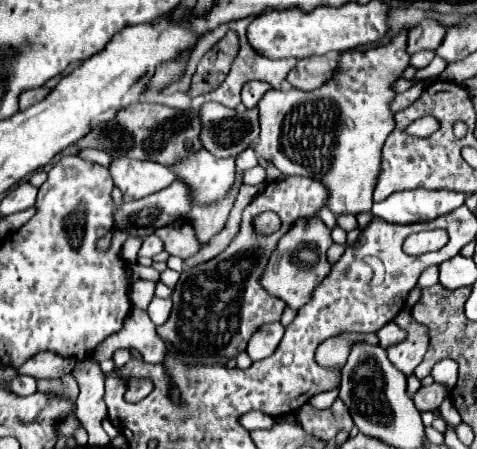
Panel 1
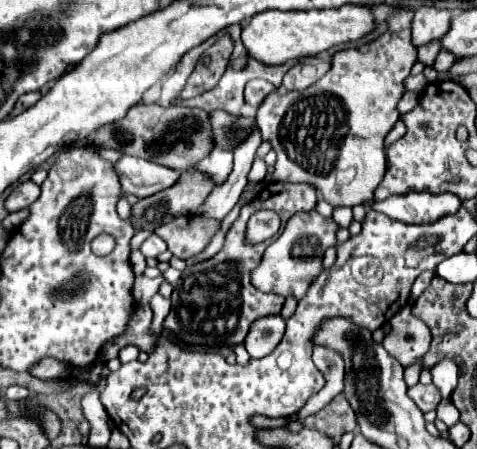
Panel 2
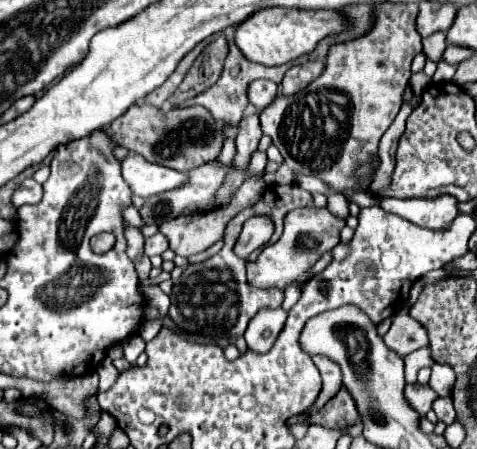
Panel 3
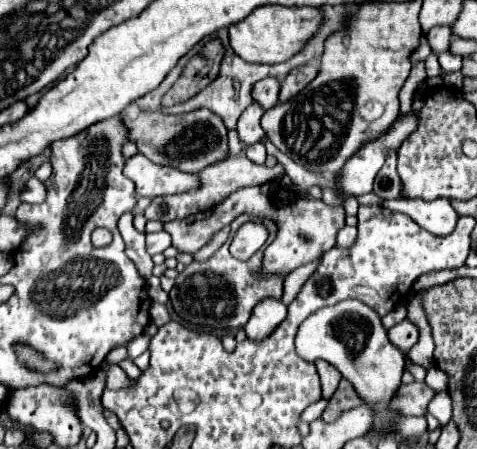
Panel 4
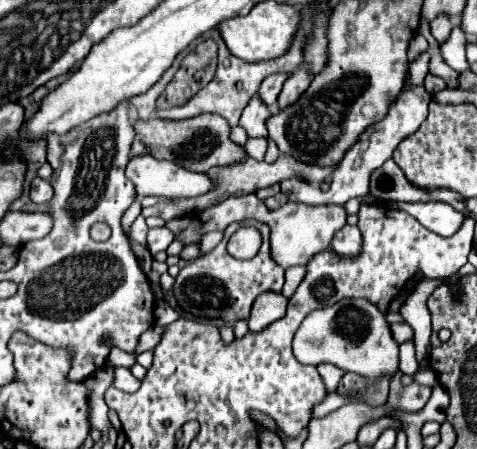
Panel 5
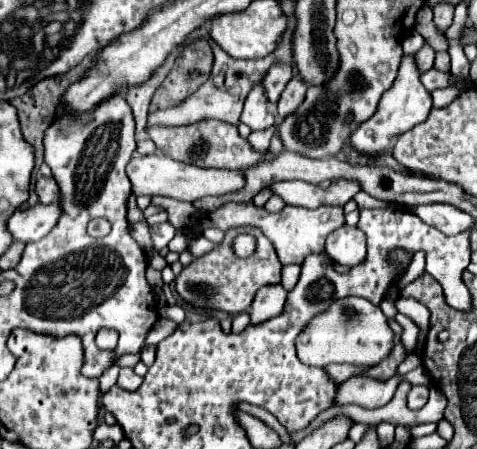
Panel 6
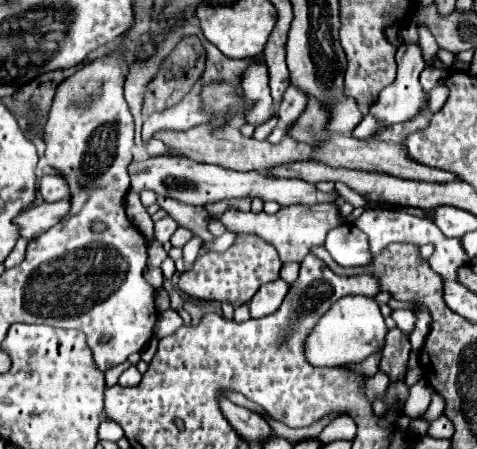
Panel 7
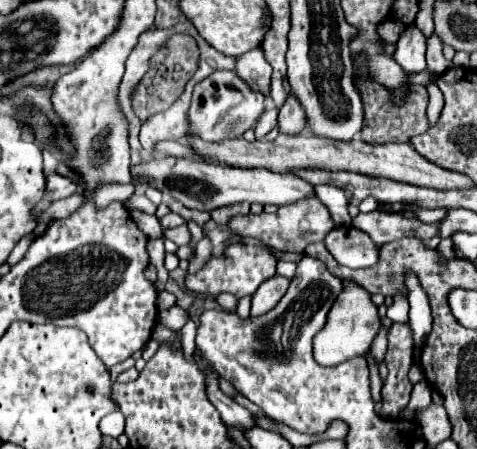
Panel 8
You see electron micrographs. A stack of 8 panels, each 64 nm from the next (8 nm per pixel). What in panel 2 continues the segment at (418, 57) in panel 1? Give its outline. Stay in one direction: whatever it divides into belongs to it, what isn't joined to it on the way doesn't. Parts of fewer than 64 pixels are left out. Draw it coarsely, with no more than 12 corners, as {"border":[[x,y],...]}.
{"border":[[440,40],[418,48],[418,60],[432,66],[440,50]]}

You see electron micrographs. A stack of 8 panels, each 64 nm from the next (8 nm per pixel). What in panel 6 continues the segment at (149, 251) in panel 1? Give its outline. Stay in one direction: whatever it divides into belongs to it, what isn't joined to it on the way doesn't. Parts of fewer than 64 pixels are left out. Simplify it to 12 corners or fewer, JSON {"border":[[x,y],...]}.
{"border":[[170,222],[150,226],[156,250],[168,246],[176,228]]}

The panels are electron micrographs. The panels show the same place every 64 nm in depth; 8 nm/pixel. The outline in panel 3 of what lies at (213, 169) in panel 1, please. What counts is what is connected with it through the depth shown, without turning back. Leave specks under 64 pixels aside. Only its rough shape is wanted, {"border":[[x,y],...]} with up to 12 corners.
{"border":[[226,138],[218,160],[232,162],[236,156],[234,138]]}

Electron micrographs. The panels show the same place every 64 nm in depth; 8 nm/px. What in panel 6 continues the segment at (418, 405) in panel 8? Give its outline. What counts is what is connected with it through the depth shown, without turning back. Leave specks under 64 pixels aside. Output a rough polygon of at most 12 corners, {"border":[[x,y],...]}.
{"border":[[412,386],[408,408],[420,410],[428,402],[430,386]]}

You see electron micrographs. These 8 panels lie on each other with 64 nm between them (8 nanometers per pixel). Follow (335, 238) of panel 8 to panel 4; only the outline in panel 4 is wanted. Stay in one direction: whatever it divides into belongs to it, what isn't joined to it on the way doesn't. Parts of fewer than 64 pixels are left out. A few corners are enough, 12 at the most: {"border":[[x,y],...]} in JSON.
{"border":[[356,226],[338,232],[336,246],[350,248],[358,238]]}

